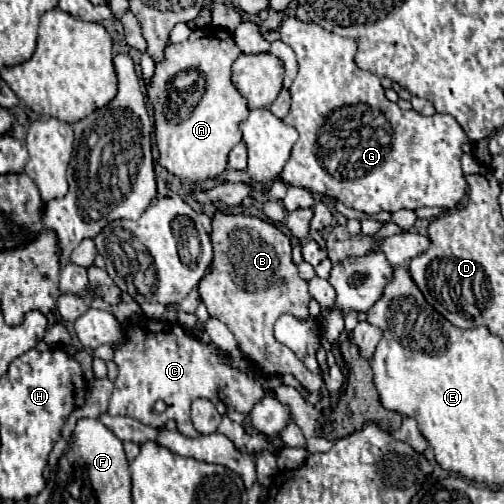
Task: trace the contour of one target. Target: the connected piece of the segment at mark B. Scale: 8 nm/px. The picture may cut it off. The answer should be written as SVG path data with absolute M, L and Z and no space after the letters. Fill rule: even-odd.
M215 211L215 215L211 217L211 225L213 225L213 231L209 239L213 245L213 265L209 273L199 281L199 297L205 303L209 315L223 321L233 331L235 339L239 341L239 349L251 361L251 367L255 373L263 377L291 373L303 385L305 391L319 393L321 399L329 397L329 389L325 385L321 367L317 367L317 371L309 371L303 365L303 361L287 345L279 343L273 337L273 325L283 313L289 313L301 321L309 319L311 295L307 291L307 281L299 277L297 265L291 259L291 239L275 223L263 221L259 217L249 217L249 215L233 215L233 213Z

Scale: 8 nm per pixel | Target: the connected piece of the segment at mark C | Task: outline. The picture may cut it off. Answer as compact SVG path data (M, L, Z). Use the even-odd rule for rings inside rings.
M149 319L131 323L127 327L121 349L115 351L113 361L119 367L119 375L113 381L115 387L107 413L113 417L133 417L153 427L163 427L167 419L173 419L177 423L177 431L185 437L199 437L189 419L189 407L193 399L205 397L211 401L219 401L217 391L225 389L227 397L237 407L237 411L247 413L257 401L261 401L267 395L263 385L257 383L253 377L241 373L239 369L233 369L231 365L221 365L213 349L203 345L197 337L189 335L179 323L171 325ZM159 399L165 401L167 409L163 413L153 413L153 405Z

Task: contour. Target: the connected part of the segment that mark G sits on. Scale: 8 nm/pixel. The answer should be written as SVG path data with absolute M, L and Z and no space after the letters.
M285 17L279 33L281 41L295 51L299 63L299 73L289 87L291 109L283 119L299 131L291 157L281 171L285 183L335 197L345 207L367 215L417 207L441 207L447 211L457 207L467 193L467 181L461 171L461 145L467 143L469 137L451 115L435 113L425 117L417 111L403 111L397 103L391 103L383 93L379 77L353 63L353 55L357 51L357 43L353 43L353 39L333 35L315 23L303 23L297 17Z

